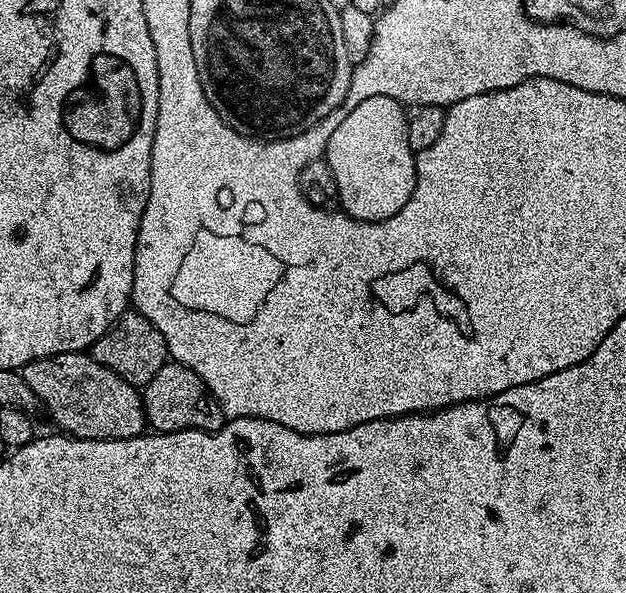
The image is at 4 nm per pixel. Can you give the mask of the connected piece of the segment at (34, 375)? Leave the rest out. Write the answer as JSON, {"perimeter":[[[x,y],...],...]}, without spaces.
{"perimeter":[[[90,352],[62,353],[49,355],[45,359],[30,361],[21,370],[25,383],[29,383],[29,391],[33,391],[36,402],[47,408],[51,421],[56,425],[56,430],[70,435],[81,441],[116,441],[141,437],[148,428],[147,417],[143,413],[143,398],[140,390],[130,385],[117,371],[109,371],[97,359],[93,359]]]}

